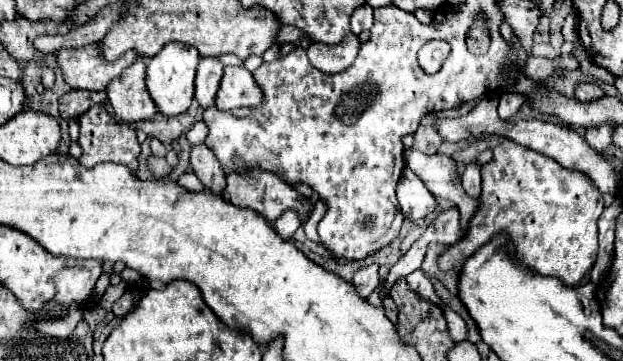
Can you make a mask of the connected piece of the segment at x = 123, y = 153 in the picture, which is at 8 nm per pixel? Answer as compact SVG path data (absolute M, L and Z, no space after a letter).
M93 105L85 115L79 117L79 141L83 149L83 155L79 157L79 163L83 167L95 167L97 163L121 163L131 169L133 175L137 175L139 163L137 157L141 153L141 145L137 141L135 129L127 123L117 121L103 105Z

